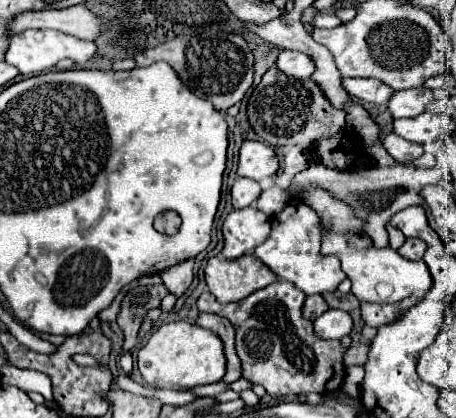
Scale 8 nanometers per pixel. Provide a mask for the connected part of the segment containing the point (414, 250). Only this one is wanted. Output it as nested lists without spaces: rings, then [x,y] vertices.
[[[408,237],[404,241],[404,245],[398,249],[406,259],[412,259],[412,261],[420,261],[426,253],[426,243],[422,239],[414,239],[414,237]]]

